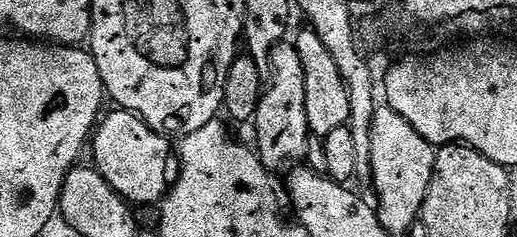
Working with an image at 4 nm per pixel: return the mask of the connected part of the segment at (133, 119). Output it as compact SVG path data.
M112 110L108 117L105 115L99 121L98 127L94 132L94 139L90 144L90 152L96 155L94 167L97 172L101 172L106 178L106 182L110 182L112 189L118 193L122 199L128 201L129 205L136 204L152 204L159 205L160 201L168 195L170 182L175 181L178 164L174 159L174 144L171 144L167 135L155 132L148 127L139 116L132 112L123 110Z

